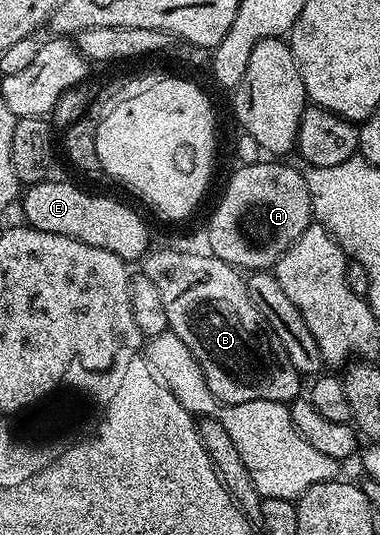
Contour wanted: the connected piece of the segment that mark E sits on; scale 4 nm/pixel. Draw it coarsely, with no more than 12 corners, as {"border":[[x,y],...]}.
{"border":[[71,183],[22,192],[26,226],[117,253],[147,254],[147,223]]}

